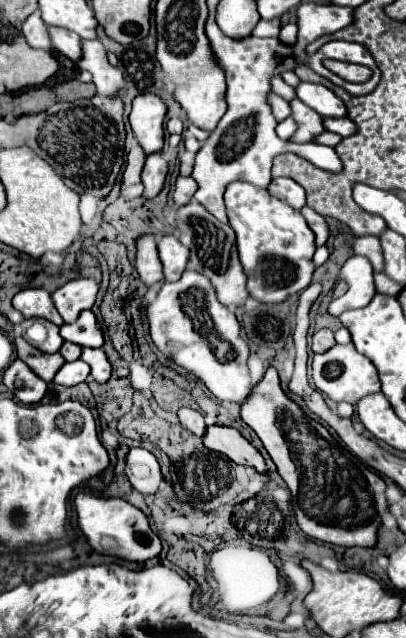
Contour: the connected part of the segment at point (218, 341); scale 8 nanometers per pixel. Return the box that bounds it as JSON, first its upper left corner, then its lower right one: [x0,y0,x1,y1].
[147,270,253,404]

